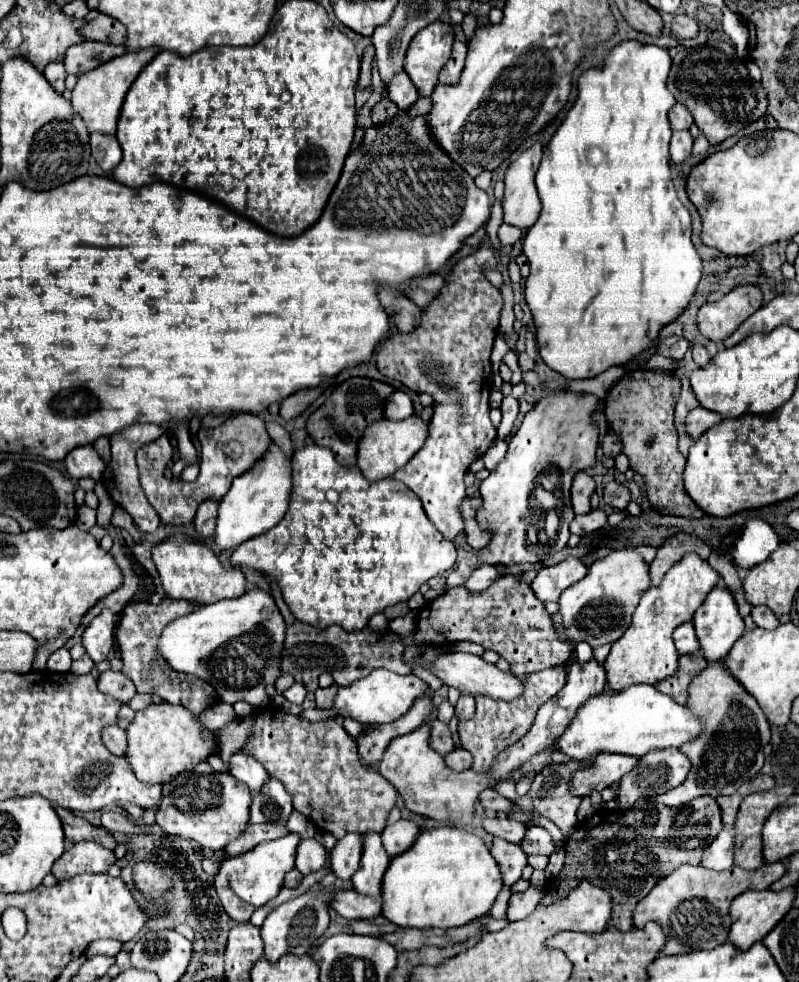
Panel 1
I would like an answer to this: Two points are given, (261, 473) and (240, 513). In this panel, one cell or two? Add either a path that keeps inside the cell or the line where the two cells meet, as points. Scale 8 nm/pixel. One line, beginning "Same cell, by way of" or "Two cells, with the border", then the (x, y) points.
Same cell, by way of (243, 508)

